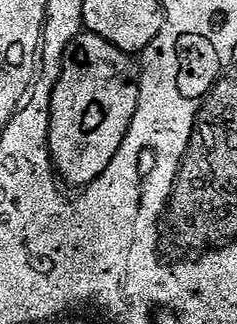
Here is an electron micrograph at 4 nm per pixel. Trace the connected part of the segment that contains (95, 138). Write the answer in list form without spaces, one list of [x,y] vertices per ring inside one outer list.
[[[87,30],[81,31],[80,36],[70,42],[68,51],[64,54],[64,69],[54,86],[48,135],[52,162],[65,185],[90,185],[103,174],[106,166],[110,166],[110,162],[114,162],[114,154],[118,154],[130,130],[140,101],[140,72],[137,61],[135,64],[132,60],[135,59],[129,53],[118,50],[118,46],[106,42],[106,38]]]

